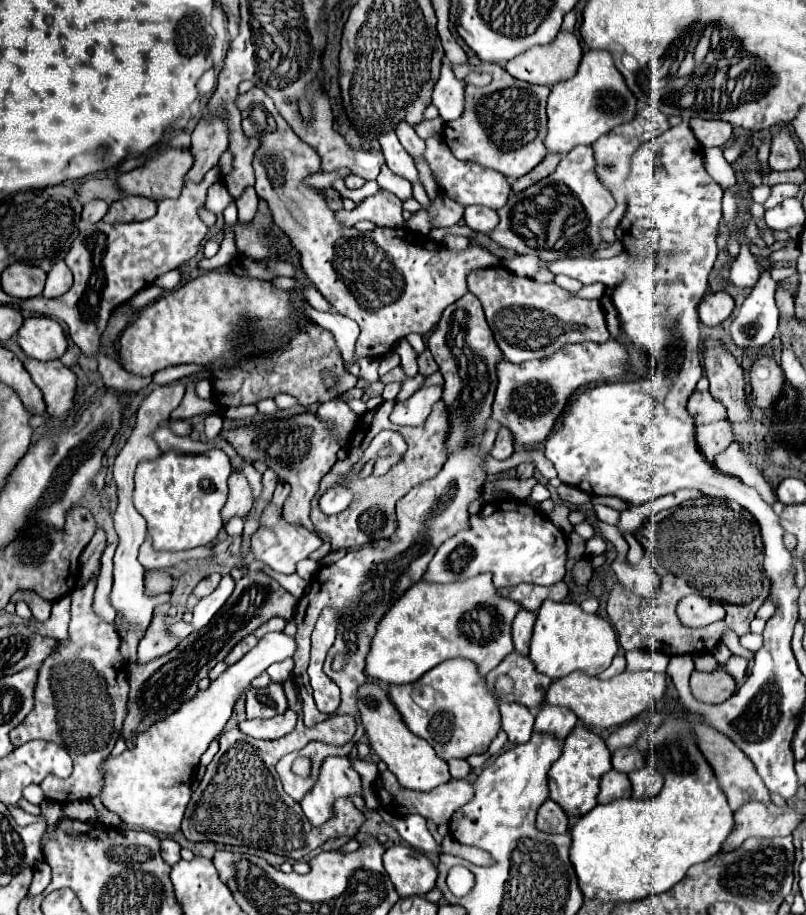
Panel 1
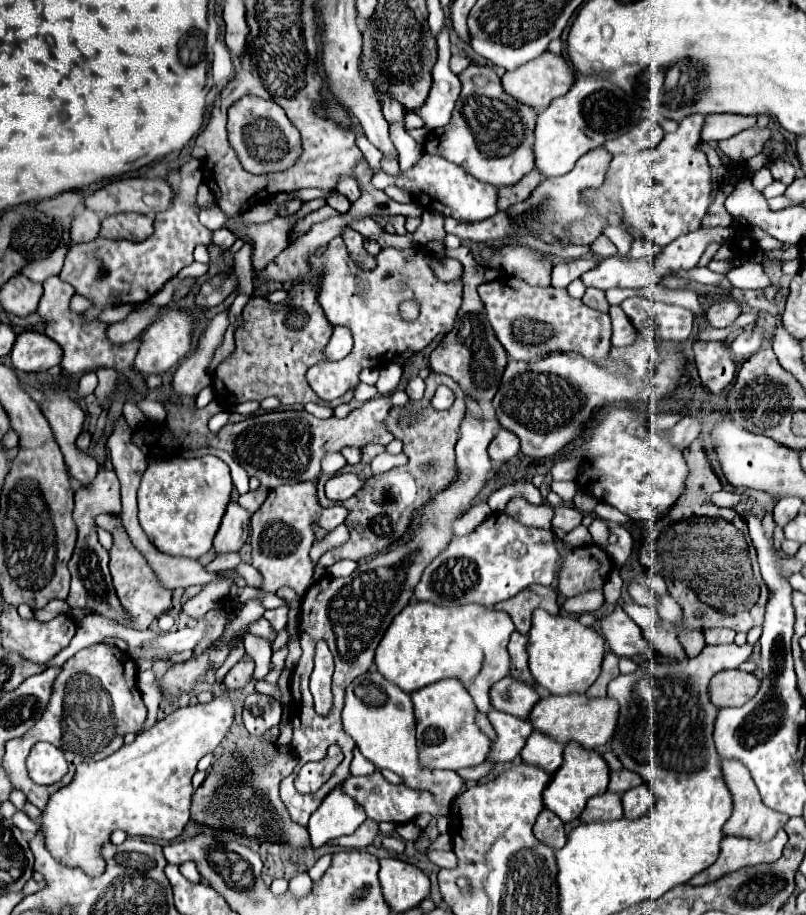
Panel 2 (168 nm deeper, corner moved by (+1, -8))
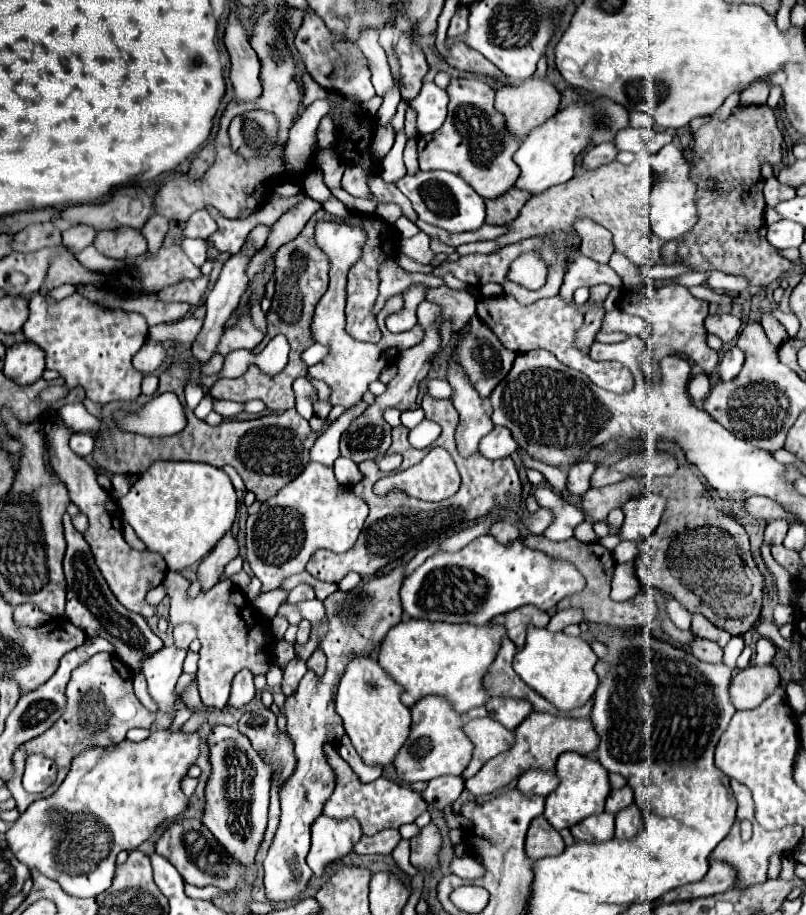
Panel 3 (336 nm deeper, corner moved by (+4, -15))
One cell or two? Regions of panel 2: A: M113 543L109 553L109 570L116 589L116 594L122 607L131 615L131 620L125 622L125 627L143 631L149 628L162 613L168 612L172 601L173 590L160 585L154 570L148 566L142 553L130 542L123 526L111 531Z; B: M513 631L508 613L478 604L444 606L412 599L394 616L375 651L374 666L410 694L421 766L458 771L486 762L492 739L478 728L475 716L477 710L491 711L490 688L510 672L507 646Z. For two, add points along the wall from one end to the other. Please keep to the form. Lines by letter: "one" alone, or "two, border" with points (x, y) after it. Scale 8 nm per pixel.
A: one
B: two, border (410, 694), (426, 684), (441, 678), (452, 677), (469, 694), (477, 709)

